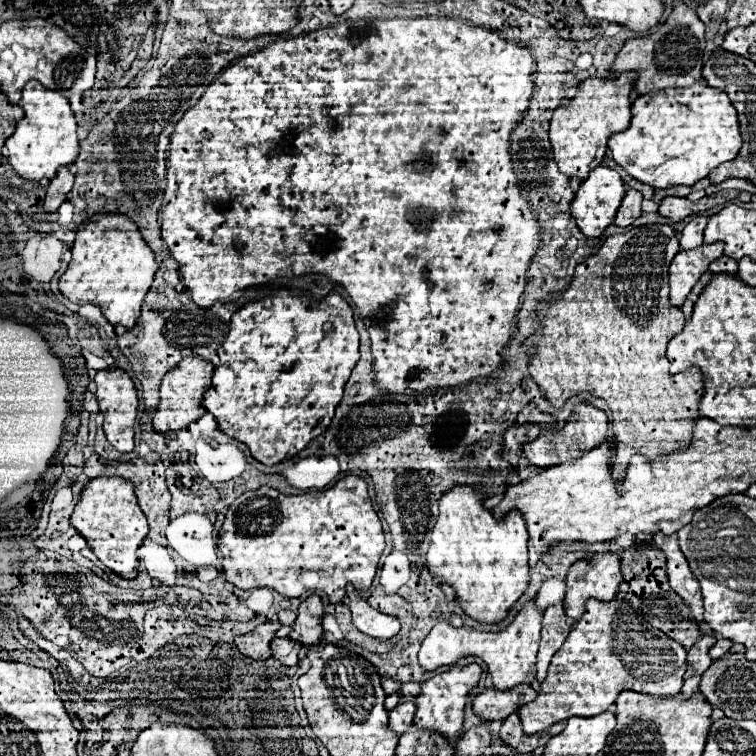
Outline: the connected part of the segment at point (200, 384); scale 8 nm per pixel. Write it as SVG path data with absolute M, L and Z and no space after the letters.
M186 357L184 361L178 363L178 367L166 373L166 377L160 383L160 403L152 419L154 429L160 433L178 431L178 429L186 429L192 421L202 417L206 413L206 409L202 407L202 397L206 389L212 385L212 373L214 373L214 365L198 357Z

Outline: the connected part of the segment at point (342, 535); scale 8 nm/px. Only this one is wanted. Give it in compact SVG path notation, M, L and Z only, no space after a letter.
M356 475L340 479L330 489L308 491L302 495L284 495L270 487L242 493L230 505L218 533L218 549L222 551L222 569L228 583L244 591L268 587L284 597L302 597L308 591L324 591L332 603L344 599L348 583L352 583L356 591L370 589L384 547L384 531L370 503L366 481Z

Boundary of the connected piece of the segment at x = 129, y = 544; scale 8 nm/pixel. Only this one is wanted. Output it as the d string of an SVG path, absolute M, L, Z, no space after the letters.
M122 477L92 479L82 491L80 501L76 503L74 513L70 517L70 523L86 539L88 547L104 563L104 567L108 567L108 571L124 579L136 577L138 573L136 549L142 545L148 533L148 523L138 507L138 499L134 495L134 487L130 481Z

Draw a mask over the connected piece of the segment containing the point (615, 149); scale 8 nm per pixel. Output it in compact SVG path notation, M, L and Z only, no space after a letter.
M700 81L692 87L640 95L632 103L630 127L624 133L614 133L608 141L612 159L634 179L654 189L694 185L714 167L732 161L740 147L738 113L728 95Z

